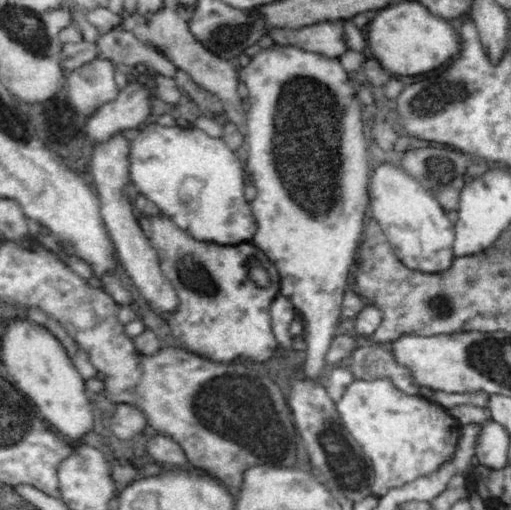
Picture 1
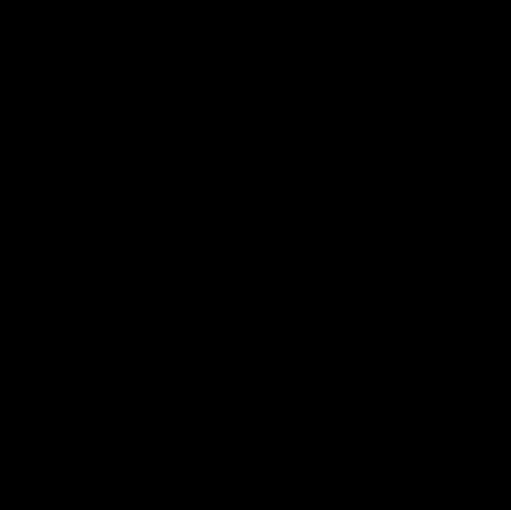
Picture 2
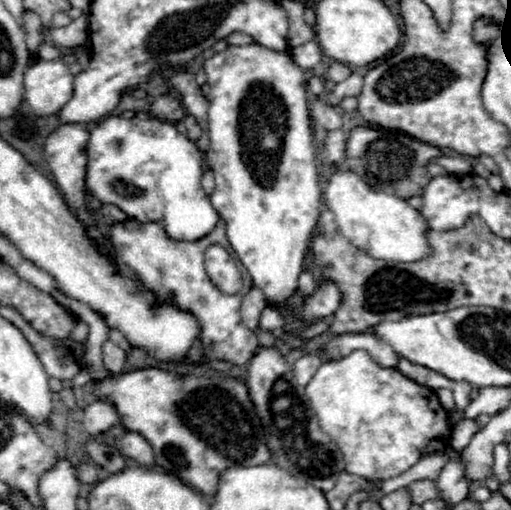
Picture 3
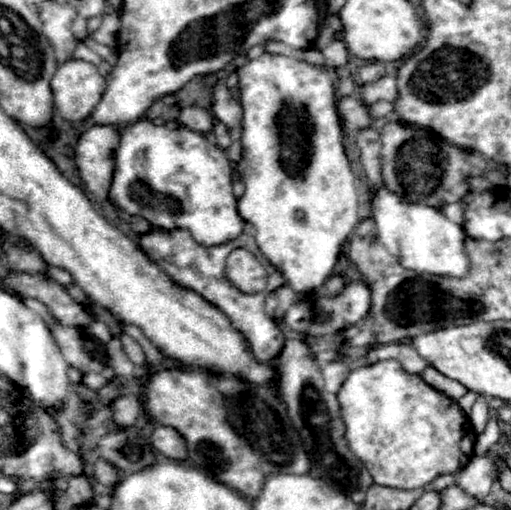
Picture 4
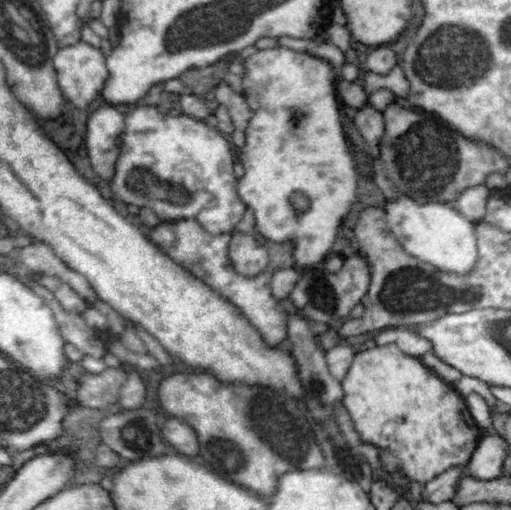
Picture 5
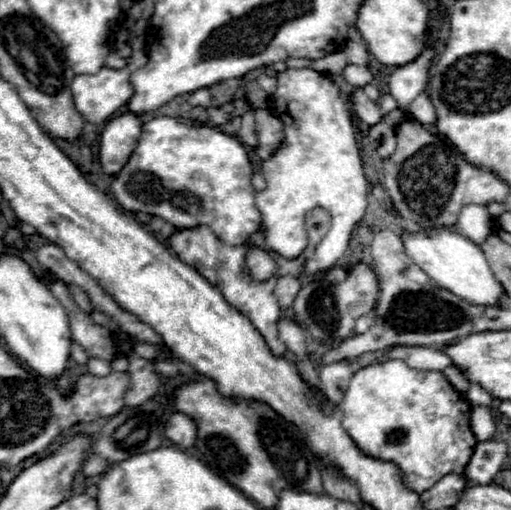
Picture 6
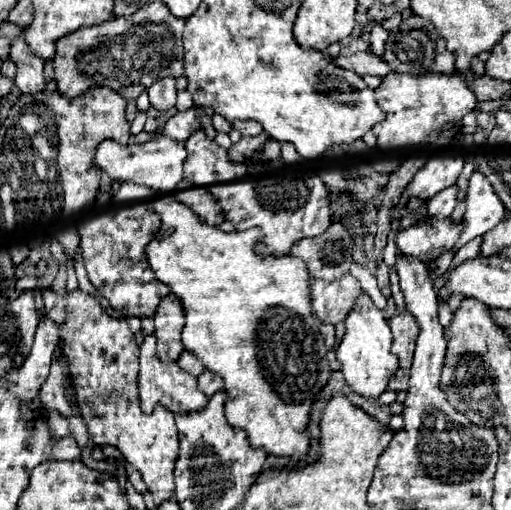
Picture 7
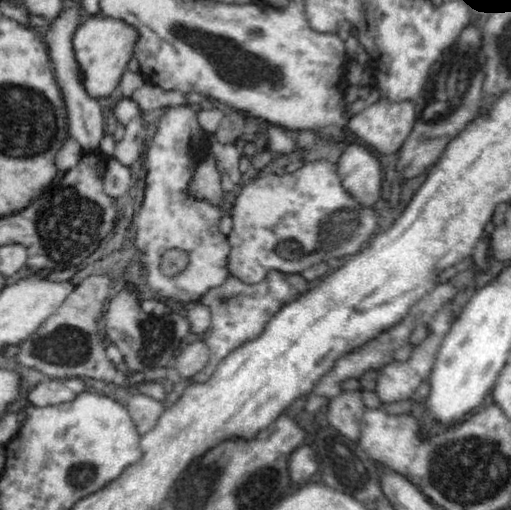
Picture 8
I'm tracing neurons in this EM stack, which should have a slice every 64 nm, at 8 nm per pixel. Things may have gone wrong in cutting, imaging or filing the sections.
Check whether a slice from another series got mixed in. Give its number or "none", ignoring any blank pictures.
7

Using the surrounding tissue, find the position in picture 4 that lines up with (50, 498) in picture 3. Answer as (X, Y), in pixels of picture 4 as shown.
(71, 499)

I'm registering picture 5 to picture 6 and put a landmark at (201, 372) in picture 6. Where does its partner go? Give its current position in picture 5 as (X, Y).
(193, 370)

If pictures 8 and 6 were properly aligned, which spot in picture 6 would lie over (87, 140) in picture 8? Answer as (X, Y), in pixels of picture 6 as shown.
(410, 99)

